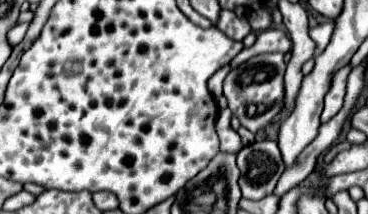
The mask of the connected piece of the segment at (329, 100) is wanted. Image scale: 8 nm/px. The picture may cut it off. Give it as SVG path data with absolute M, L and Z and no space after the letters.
M345 66L345 68L341 68L341 72L335 74L335 78L331 82L331 88L329 88L327 96L325 96L325 108L323 108L323 114L321 114L323 122L331 120L341 110L346 94L349 72L351 72L351 68Z

